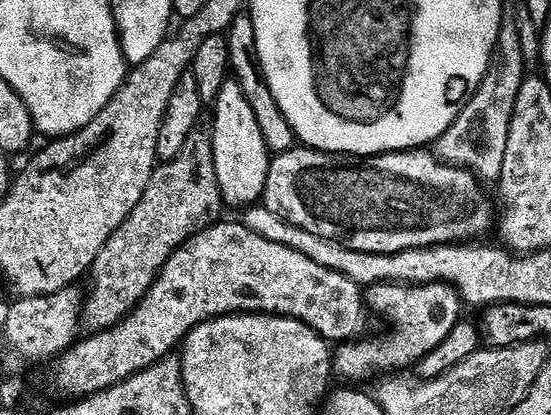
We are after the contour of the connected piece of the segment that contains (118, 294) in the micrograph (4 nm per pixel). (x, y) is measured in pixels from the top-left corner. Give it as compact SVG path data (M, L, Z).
M194 131L179 141L178 147L173 160L157 163L142 202L96 255L90 269L92 289L82 304L85 329L103 332L124 320L142 302L168 259L187 240L221 219L220 211L225 211L226 205L218 186L218 170L214 170L211 131Z

